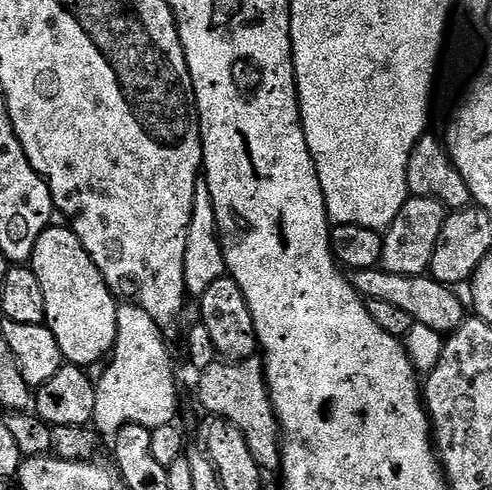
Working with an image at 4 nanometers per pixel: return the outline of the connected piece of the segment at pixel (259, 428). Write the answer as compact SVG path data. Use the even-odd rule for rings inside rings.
M255 356L239 362L215 360L198 377L198 402L206 409L207 415L223 418L240 428L256 464L263 471L277 471L282 465L282 431L278 428L278 418L270 403L270 393L266 387L266 374L261 357Z

